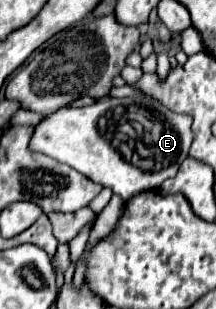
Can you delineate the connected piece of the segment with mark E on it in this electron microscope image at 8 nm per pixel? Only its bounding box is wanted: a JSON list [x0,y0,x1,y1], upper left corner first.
[29,97,193,201]

